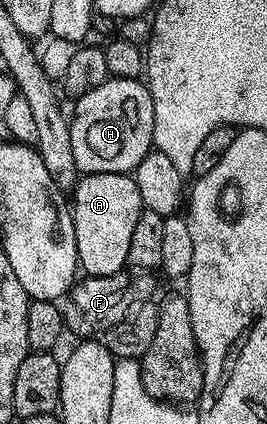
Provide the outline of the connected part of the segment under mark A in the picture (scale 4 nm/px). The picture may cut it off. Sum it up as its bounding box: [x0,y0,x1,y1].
[71,172,142,276]

